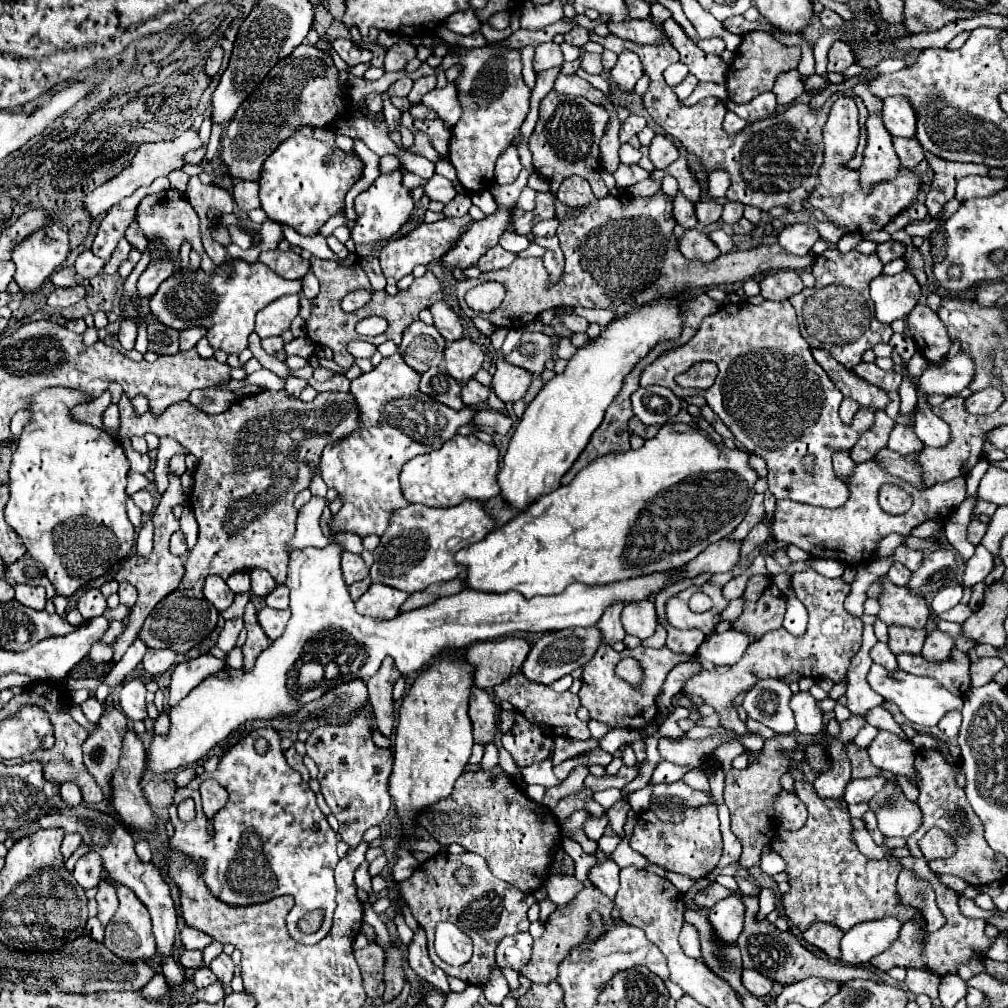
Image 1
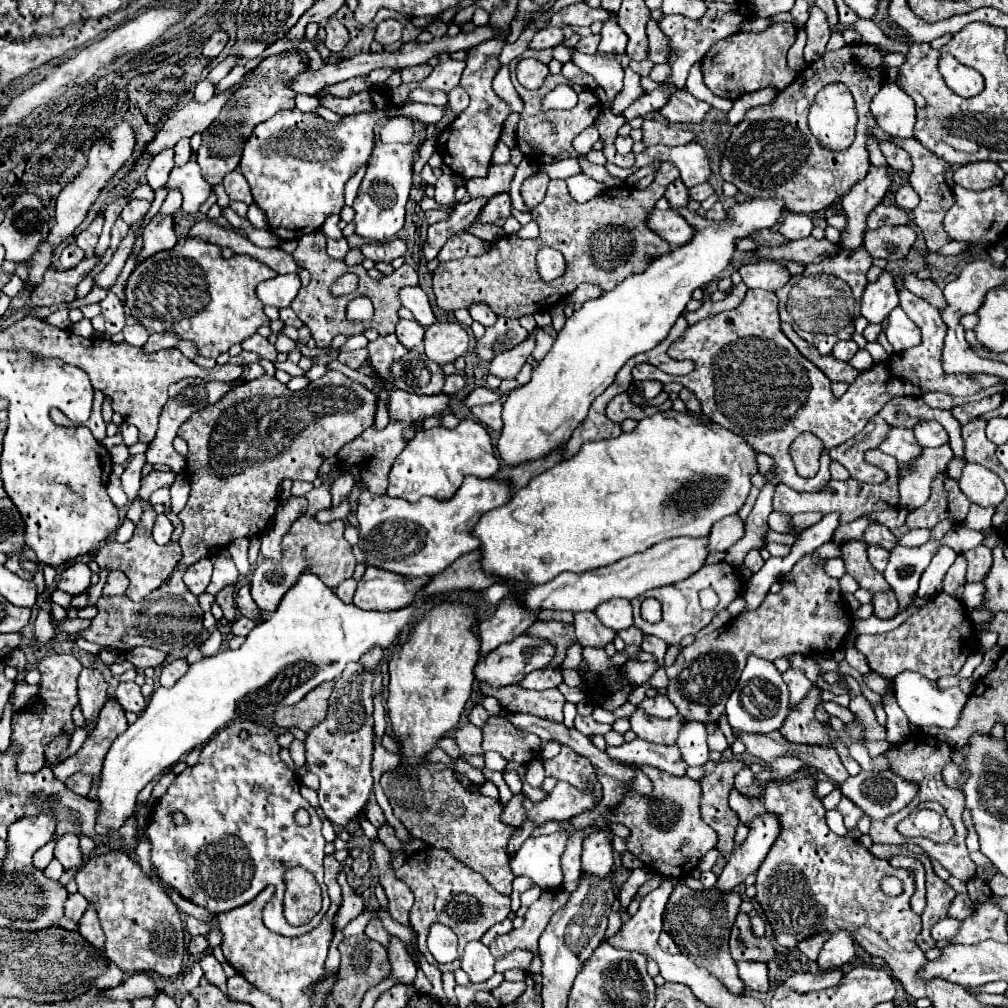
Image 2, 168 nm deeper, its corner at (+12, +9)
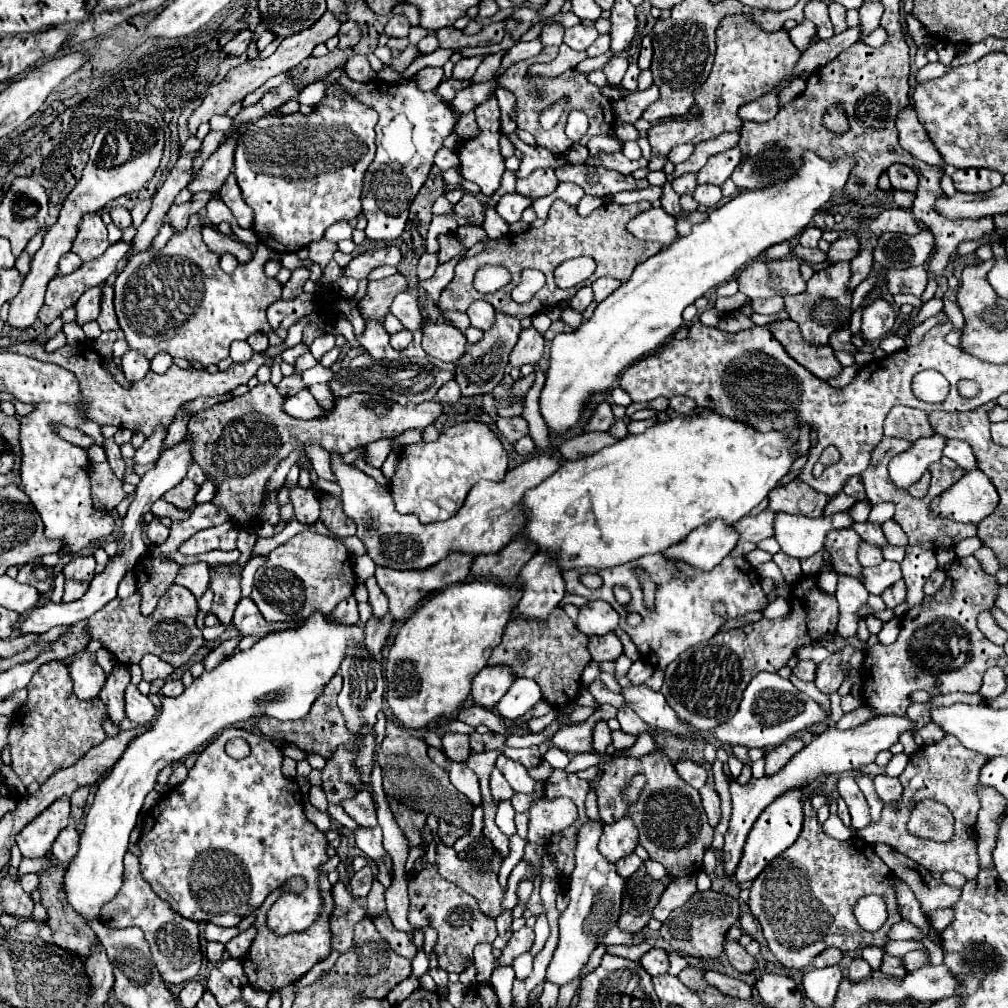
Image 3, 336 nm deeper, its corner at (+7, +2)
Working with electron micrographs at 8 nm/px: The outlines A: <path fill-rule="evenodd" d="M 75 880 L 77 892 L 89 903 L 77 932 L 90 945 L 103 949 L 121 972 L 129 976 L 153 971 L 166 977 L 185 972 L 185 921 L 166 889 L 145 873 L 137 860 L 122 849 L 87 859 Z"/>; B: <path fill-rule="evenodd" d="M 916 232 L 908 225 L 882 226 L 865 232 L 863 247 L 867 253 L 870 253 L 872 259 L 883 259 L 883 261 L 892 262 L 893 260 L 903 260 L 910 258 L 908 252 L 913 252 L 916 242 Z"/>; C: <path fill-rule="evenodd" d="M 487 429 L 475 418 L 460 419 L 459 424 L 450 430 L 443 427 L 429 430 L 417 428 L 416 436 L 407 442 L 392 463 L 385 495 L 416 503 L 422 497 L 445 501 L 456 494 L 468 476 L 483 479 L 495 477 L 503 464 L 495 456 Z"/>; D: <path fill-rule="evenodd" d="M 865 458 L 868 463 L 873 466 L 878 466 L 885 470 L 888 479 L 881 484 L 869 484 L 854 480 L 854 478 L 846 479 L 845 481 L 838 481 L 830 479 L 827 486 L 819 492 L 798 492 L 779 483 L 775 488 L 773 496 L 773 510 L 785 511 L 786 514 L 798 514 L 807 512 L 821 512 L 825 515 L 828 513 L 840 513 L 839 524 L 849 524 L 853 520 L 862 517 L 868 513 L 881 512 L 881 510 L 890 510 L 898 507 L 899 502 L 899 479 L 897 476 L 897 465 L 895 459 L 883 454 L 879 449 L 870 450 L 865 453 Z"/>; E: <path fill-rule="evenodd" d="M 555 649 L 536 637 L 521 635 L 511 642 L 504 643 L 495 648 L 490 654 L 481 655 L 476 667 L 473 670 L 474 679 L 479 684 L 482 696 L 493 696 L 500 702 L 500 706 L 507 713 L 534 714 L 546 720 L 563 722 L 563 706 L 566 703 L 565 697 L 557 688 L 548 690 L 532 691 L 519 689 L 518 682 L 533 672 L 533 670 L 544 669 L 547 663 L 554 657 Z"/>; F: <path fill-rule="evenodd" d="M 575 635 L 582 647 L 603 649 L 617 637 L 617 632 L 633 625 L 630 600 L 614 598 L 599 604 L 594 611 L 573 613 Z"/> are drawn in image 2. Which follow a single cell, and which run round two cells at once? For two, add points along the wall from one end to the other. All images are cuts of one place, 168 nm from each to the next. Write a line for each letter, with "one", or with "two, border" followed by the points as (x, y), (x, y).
A: two, border (89, 905), (93, 907), (104, 935), (103, 949)
B: one
C: one
D: one
E: two, border (480, 683), (484, 682), (494, 688), (511, 683), (516, 685)
F: two, border (593, 611), (599, 621), (616, 632)

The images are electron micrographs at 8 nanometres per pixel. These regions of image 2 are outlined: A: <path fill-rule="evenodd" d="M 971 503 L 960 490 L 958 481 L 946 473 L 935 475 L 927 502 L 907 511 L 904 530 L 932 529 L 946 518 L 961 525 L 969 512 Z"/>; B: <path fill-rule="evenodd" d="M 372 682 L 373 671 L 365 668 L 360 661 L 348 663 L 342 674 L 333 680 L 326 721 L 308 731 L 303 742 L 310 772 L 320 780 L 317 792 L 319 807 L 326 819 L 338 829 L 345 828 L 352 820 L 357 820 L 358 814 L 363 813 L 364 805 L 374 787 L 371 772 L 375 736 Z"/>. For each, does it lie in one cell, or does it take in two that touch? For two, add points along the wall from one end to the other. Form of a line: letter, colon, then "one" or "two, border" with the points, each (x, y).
A: one
B: one

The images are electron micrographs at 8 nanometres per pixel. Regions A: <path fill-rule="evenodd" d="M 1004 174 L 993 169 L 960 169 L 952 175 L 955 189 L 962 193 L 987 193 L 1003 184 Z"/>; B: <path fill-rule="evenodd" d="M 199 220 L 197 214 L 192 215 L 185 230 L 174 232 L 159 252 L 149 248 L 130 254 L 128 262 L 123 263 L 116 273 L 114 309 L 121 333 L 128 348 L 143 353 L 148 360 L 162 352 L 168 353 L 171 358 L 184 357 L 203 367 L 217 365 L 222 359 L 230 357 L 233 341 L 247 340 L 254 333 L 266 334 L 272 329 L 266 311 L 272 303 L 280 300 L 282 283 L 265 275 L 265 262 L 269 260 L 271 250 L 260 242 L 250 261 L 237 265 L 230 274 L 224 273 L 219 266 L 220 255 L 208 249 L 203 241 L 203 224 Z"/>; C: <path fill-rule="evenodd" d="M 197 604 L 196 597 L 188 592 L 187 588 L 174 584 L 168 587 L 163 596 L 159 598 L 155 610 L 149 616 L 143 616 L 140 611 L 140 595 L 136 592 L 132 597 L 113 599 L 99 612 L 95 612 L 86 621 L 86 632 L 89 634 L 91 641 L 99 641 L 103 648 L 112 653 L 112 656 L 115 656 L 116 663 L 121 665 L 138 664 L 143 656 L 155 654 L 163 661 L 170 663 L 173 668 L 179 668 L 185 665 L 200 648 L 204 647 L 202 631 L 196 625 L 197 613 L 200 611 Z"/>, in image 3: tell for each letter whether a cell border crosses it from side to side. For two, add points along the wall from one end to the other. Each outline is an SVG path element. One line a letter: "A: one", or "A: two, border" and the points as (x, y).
A: one
B: one
C: one

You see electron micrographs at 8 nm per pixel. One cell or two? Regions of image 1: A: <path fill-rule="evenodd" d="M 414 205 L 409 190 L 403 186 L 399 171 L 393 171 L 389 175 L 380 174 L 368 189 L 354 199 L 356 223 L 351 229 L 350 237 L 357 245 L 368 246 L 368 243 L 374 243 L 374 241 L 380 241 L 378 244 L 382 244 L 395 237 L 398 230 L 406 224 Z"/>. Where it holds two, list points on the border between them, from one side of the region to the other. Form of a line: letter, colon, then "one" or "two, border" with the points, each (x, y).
A: one

